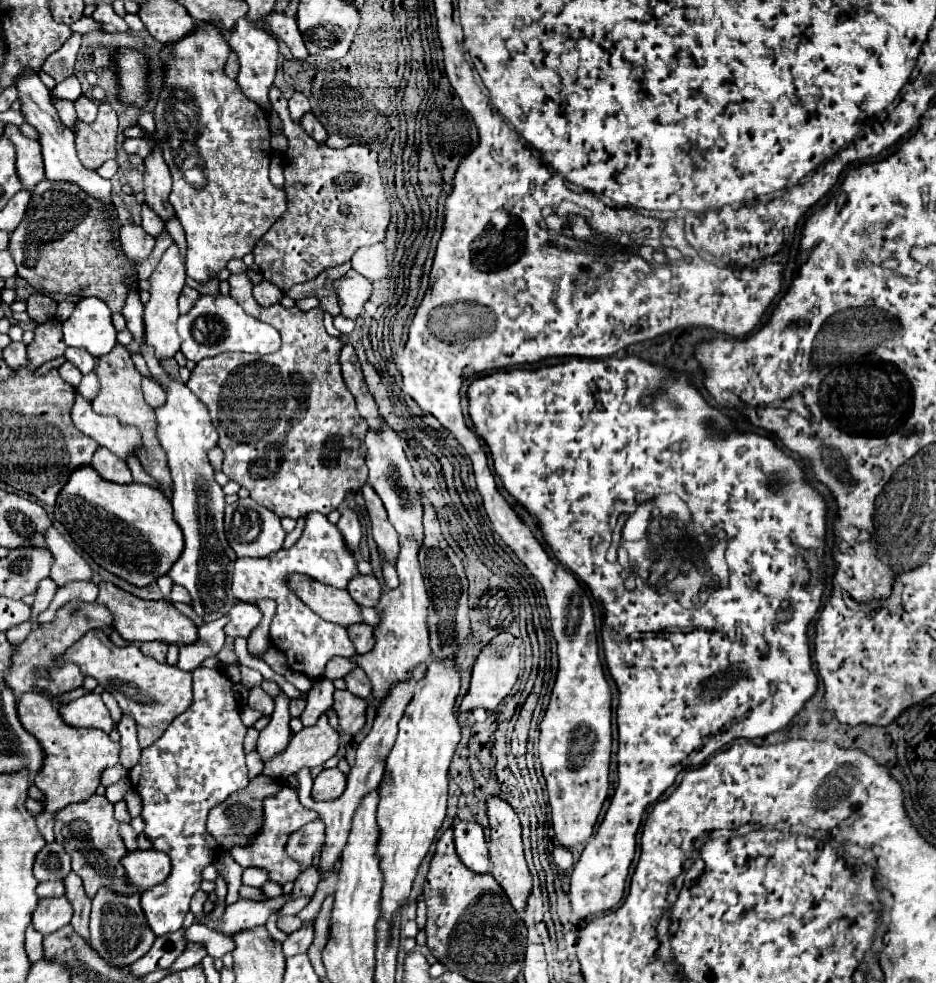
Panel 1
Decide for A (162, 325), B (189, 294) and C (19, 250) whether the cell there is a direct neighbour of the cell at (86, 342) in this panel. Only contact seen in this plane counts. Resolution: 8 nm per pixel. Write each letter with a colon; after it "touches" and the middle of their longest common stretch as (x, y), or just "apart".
A: apart
B: apart
C: touches (99, 299)

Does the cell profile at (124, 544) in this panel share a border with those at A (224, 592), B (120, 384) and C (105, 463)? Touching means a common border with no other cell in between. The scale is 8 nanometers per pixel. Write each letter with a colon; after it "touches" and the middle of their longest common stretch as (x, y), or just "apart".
A: touches (182, 533)
B: touches (164, 493)
C: touches (107, 479)

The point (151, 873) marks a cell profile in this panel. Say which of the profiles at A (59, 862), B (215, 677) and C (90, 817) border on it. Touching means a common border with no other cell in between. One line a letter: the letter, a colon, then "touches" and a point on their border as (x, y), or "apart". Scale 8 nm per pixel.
A: apart
B: touches (168, 874)
C: touches (126, 874)

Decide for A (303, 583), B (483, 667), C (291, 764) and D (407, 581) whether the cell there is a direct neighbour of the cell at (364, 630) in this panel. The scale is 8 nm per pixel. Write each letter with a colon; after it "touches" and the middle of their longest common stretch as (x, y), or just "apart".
A: touches (355, 624)
B: apart
C: apart
D: touches (372, 648)

